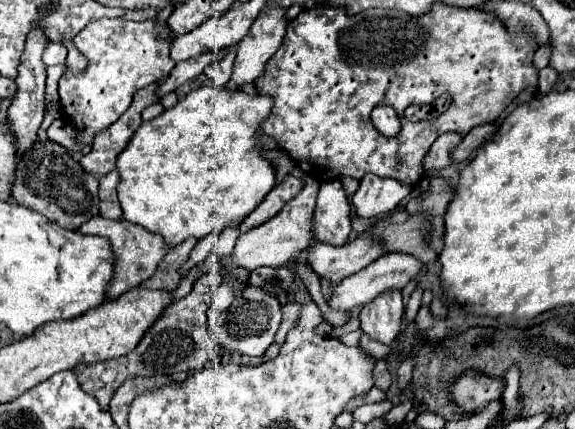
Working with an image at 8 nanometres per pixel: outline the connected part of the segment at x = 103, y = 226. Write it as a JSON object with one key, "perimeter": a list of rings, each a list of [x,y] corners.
{"perimeter":[[[91,218],[89,222],[85,222],[79,228],[81,234],[97,234],[97,236],[107,236],[111,240],[115,258],[117,258],[117,272],[113,282],[107,288],[107,296],[113,300],[117,296],[121,296],[123,292],[141,286],[141,282],[149,280],[153,276],[153,270],[157,270],[157,262],[161,262],[161,258],[165,258],[165,254],[169,250],[173,250],[173,246],[165,246],[163,238],[157,238],[157,234],[149,234],[143,226],[125,222],[125,220],[109,220],[109,218]]]}

